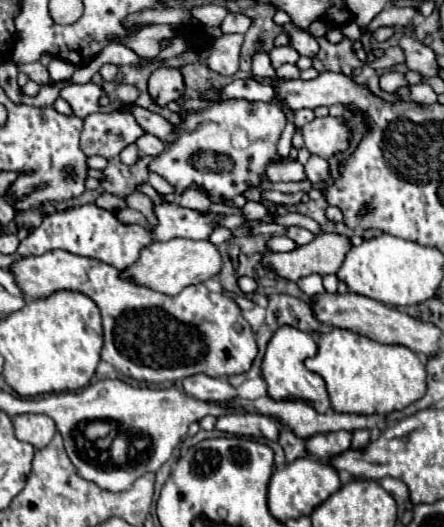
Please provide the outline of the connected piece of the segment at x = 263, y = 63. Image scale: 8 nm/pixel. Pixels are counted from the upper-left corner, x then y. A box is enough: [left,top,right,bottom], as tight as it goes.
[252,51,276,79]

